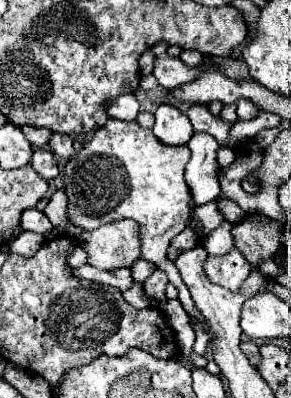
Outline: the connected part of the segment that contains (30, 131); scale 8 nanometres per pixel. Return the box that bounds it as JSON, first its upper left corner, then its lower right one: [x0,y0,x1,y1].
[22,126,52,148]

